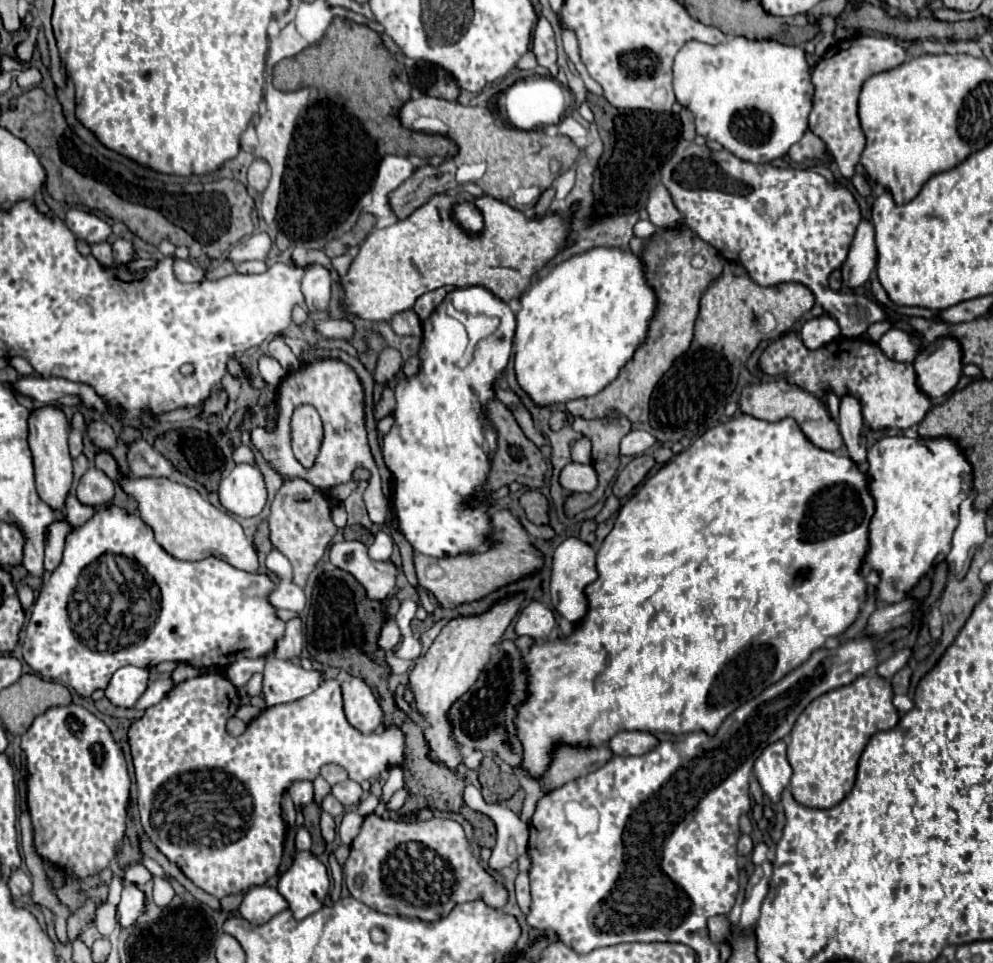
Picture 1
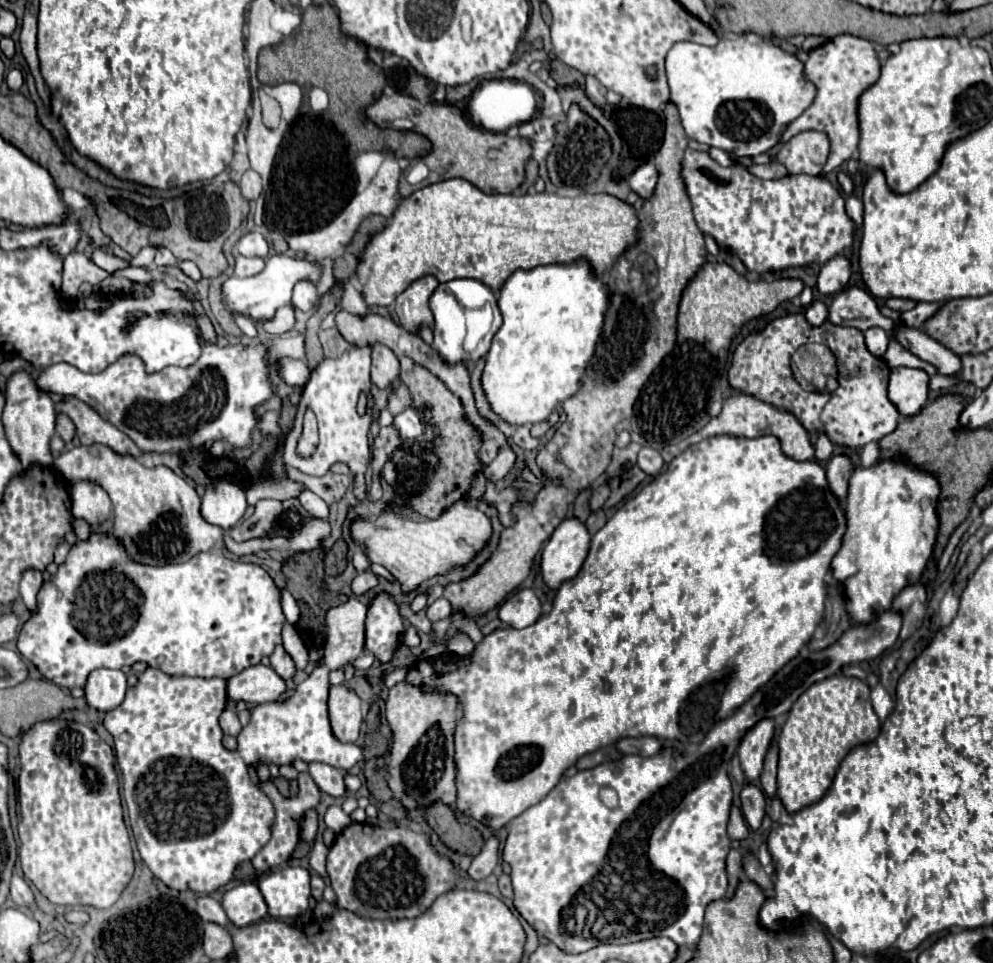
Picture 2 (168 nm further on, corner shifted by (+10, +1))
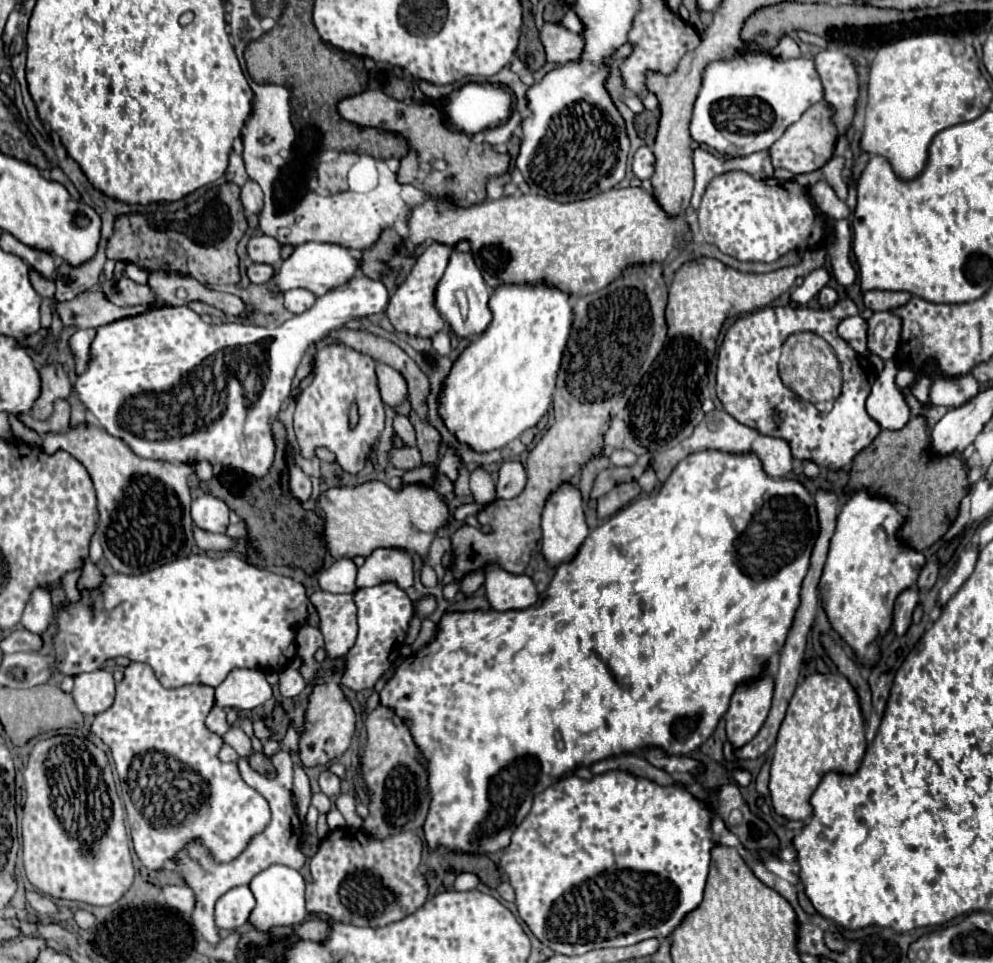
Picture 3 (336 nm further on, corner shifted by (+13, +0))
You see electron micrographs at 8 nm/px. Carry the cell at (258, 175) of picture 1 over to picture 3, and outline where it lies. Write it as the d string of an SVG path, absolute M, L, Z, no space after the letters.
M253 180L245 182L245 186L241 188L241 204L245 206L247 212L253 212L253 214L261 212L263 192L261 192L261 188L259 188L257 182L253 182Z

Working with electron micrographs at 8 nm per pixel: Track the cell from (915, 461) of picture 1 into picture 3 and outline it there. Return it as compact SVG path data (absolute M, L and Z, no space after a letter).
M867 488L857 490L845 502L845 506L837 516L837 530L831 538L829 556L819 582L819 596L823 600L833 630L855 650L857 660L865 666L875 664L879 660L879 648L867 648L867 646L877 638L883 638L885 632L891 628L895 598L903 590L915 586L919 572L927 562L921 552L913 550L907 542L899 538L899 530L903 528L903 524L905 524L905 516L899 514L895 504L887 496L871 496Z

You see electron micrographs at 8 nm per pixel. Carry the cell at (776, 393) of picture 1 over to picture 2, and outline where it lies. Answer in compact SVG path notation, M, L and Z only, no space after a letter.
M736 393L732 397L728 397L724 401L724 407L720 411L718 417L710 419L710 423L696 431L694 435L690 435L688 439L684 439L682 443L676 443L676 445L668 445L662 449L662 457L666 463L670 463L674 457L678 457L684 449L688 449L690 445L694 443L700 443L708 437L716 437L716 435L730 435L730 437L760 437L760 435L772 435L780 441L780 447L784 449L784 455L786 457L792 457L794 461L808 461L808 459L814 459L814 447L810 443L810 435L806 433L806 429L798 423L798 419L782 409L776 409L774 405L768 405L752 395L744 395L744 393Z

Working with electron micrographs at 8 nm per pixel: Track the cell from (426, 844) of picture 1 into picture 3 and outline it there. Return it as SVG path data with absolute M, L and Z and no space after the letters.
M339 828L329 832L329 836L321 842L317 854L311 858L311 888L306 893L306 910L315 914L325 914L335 922L347 922L355 926L385 926L405 916L413 914L419 906L425 904L429 896L429 884L423 874L417 872L421 864L423 842L417 834L405 832L409 836L389 836L389 838L373 838L361 828Z

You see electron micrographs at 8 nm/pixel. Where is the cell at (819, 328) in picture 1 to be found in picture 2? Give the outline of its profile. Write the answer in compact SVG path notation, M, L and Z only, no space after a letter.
M812 301L808 307L806 307L806 319L812 323L812 325L822 325L828 317L828 307L822 303L822 301Z

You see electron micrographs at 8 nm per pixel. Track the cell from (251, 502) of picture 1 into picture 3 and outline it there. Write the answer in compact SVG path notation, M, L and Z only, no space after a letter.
M203 494L191 504L193 522L207 532L223 534L229 526L229 512L229 506L211 494Z

